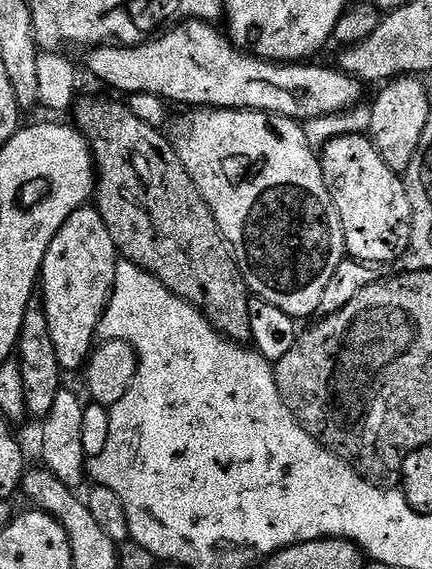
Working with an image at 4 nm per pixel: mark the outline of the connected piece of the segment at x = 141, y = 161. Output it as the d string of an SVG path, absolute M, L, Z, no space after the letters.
M81 96L74 106L75 113L75 128L80 130L92 150L97 176L94 205L114 239L117 254L154 275L174 295L194 306L223 337L237 343L251 342L248 284L214 219L212 208L198 191L194 179L190 179L186 167L182 167L182 159L178 159L171 140L165 134L163 137L157 126L138 119L131 104L125 102L123 105L120 101Z

